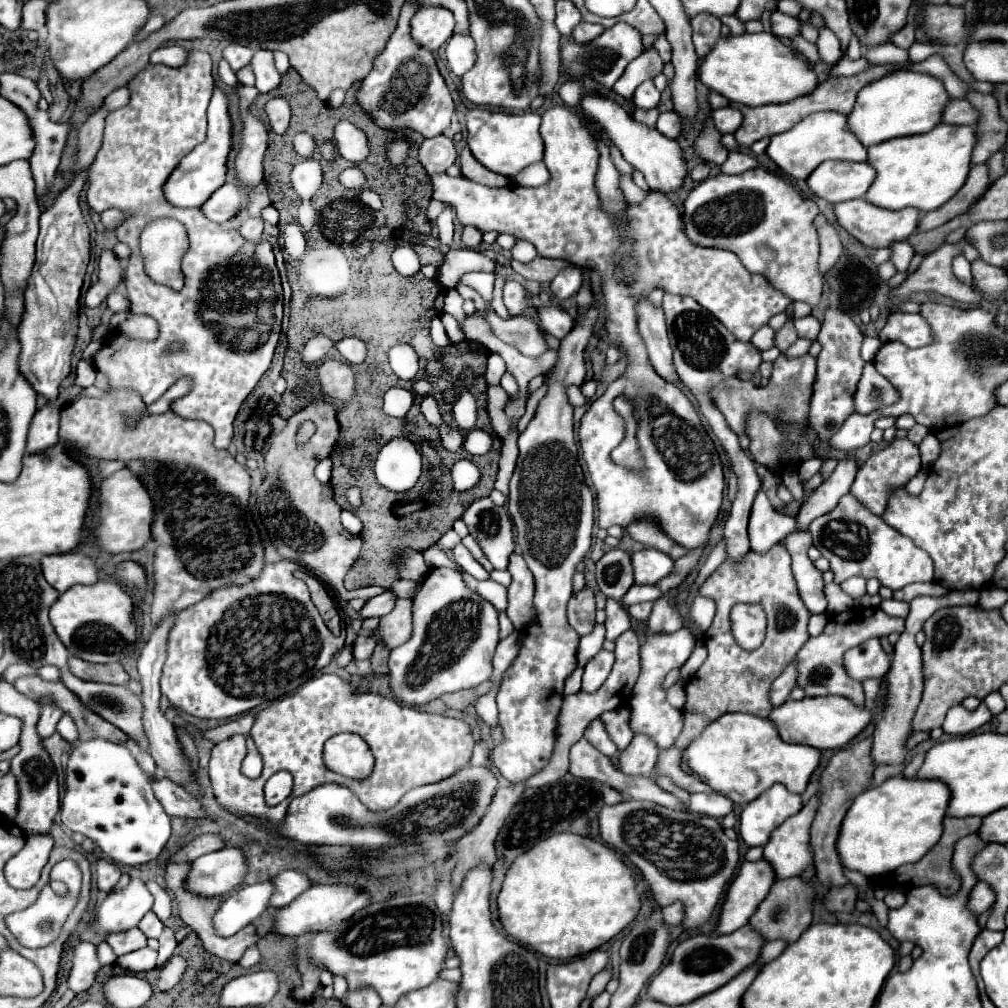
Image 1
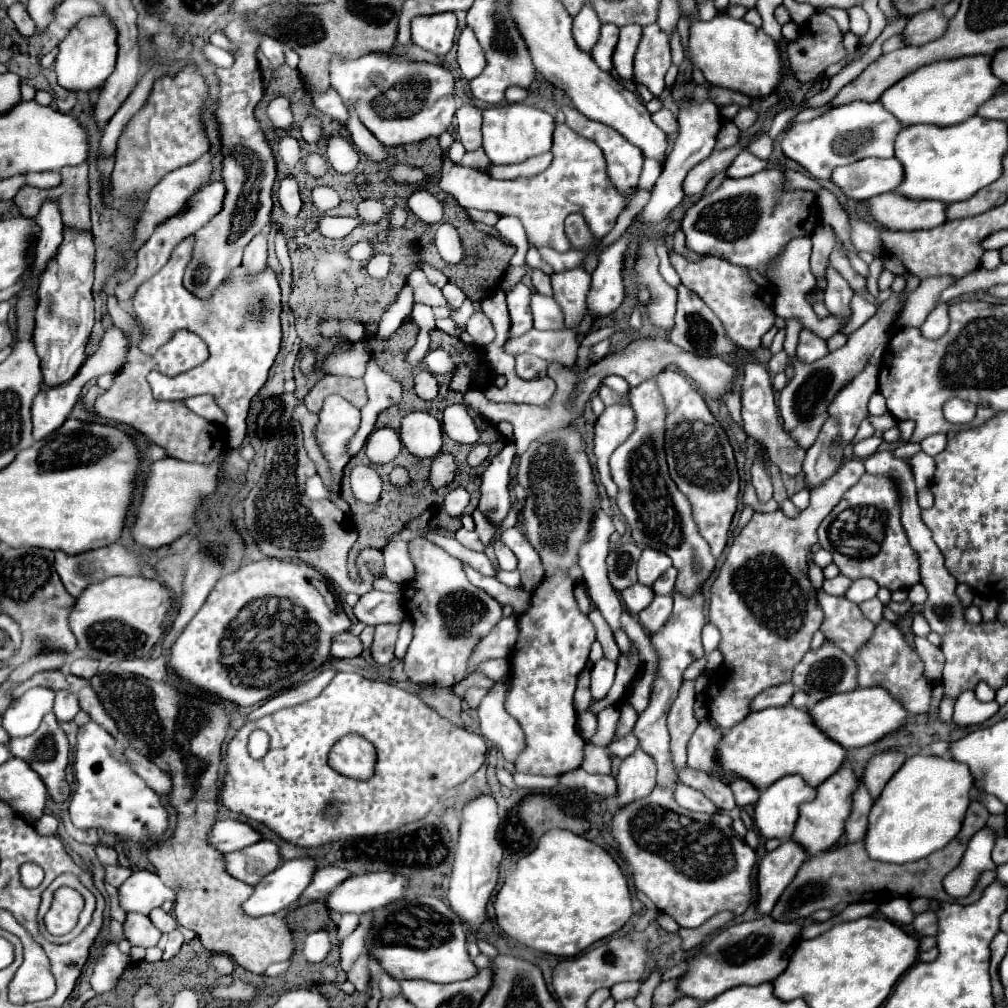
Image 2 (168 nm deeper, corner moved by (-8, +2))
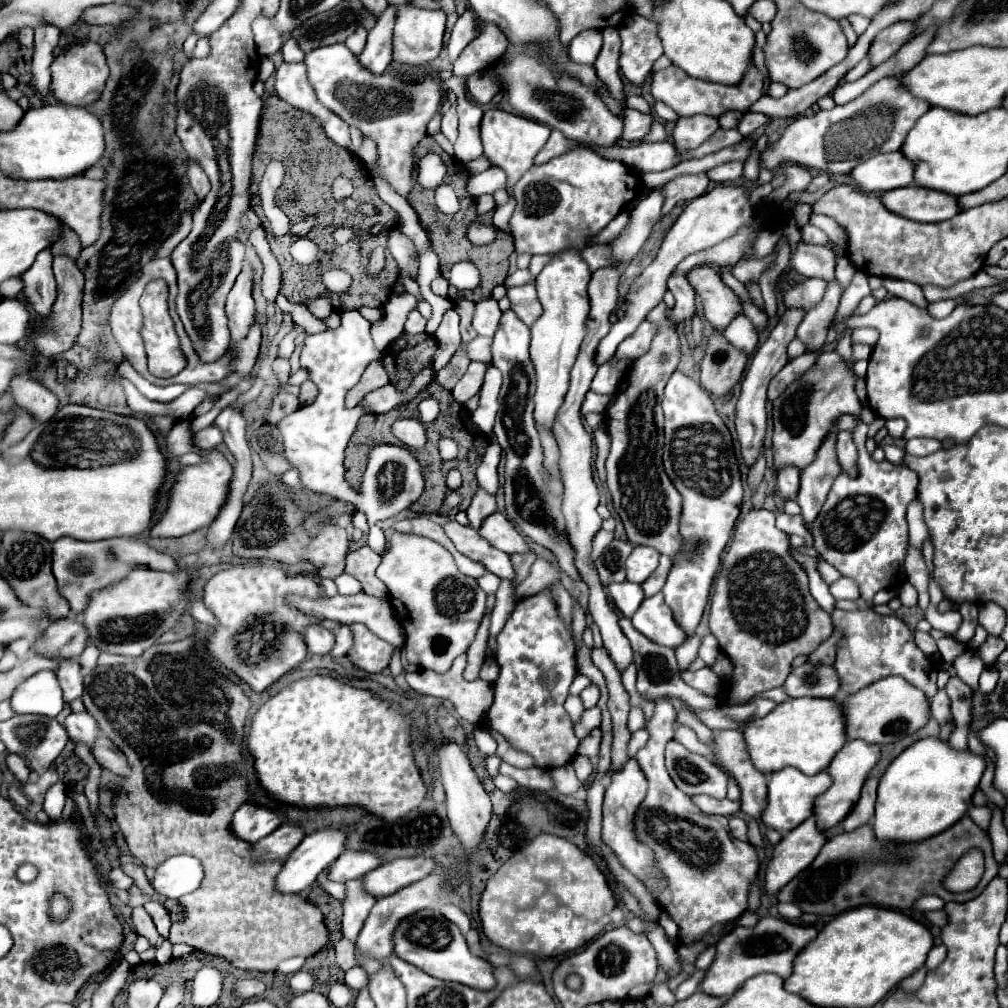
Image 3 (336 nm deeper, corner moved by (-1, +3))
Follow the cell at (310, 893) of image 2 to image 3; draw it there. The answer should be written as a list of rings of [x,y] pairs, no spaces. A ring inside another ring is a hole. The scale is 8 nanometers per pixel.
[[[346,850],[330,866],[328,880],[348,882],[348,880],[354,880],[354,878],[362,878],[366,872],[374,870],[380,864],[382,864],[382,860],[376,854],[370,854],[370,852],[354,852],[354,850],[350,852],[350,850]]]

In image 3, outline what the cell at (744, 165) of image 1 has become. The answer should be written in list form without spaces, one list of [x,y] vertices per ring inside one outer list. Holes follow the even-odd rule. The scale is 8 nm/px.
[[[734,160],[734,162],[726,162],[726,164],[720,164],[712,170],[708,170],[708,178],[714,180],[714,182],[736,182],[738,178],[742,178],[742,168],[744,168],[744,162],[742,160]]]

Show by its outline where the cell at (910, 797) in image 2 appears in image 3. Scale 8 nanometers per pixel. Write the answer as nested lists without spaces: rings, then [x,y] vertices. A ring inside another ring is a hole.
[[[924,738],[908,746],[894,762],[888,766],[878,786],[876,814],[872,818],[872,828],[878,840],[888,840],[892,844],[908,844],[916,840],[928,840],[928,836],[938,836],[948,830],[960,816],[966,814],[970,798],[982,778],[986,762],[982,756],[966,752],[956,752],[938,738]]]

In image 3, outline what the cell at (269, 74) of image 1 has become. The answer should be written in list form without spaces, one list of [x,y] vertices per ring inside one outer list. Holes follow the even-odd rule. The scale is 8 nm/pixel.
[[[264,16],[256,18],[252,24],[252,30],[254,30],[254,40],[260,56],[272,56],[282,48],[280,32],[276,30],[270,18],[264,18]]]

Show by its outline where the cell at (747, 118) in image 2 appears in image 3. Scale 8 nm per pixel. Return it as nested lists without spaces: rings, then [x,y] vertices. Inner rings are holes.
[[[746,112],[738,124],[738,132],[742,136],[750,136],[754,130],[758,130],[762,124],[768,122],[768,116],[758,114],[758,112]]]

